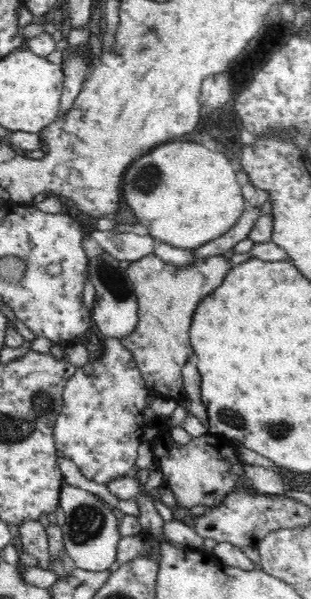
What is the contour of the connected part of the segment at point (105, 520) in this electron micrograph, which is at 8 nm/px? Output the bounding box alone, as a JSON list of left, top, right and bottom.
[59,481,121,571]

